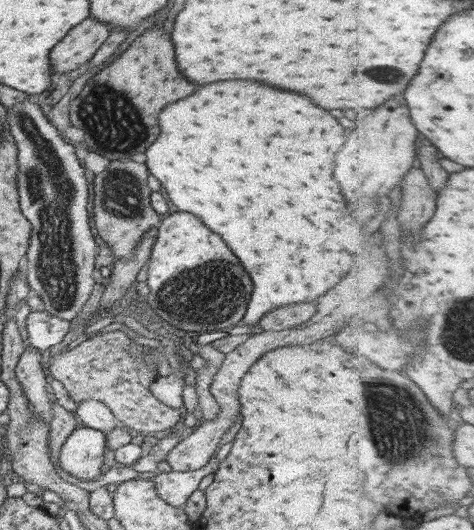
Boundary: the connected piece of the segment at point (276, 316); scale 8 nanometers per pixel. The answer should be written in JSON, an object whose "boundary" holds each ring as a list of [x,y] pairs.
{"boundary":[[[294,303],[294,305],[276,307],[266,315],[262,315],[259,319],[260,323],[257,322],[257,324],[262,330],[282,331],[308,321],[314,309],[316,309],[314,303]]]}

